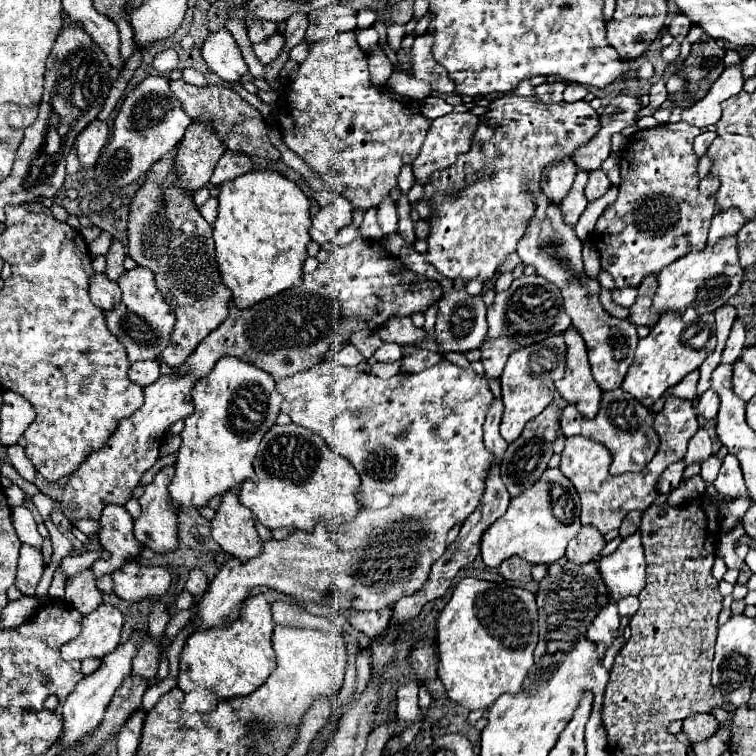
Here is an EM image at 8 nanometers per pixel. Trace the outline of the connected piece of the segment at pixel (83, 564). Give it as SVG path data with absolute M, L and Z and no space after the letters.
M98 552L76 554L76 556L68 556L68 558L64 558L60 566L62 566L66 578L70 578L70 576L74 576L76 572L82 572L84 568L90 568L96 560L98 560Z

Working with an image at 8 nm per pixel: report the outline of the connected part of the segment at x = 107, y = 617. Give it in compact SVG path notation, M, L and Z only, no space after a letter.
M100 604L82 618L80 634L62 646L64 660L102 658L110 654L120 640L124 616L110 604Z

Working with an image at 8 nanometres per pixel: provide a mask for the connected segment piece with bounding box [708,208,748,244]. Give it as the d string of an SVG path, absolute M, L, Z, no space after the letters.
M728 208L726 212L718 212L712 220L710 226L710 234L708 234L708 244L714 244L716 240L736 234L736 230L740 230L748 220L742 216L742 212L738 212L738 208Z

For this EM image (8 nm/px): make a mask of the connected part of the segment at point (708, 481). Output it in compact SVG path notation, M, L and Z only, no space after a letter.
M712 455L708 460L702 463L700 475L705 482L705 492L710 496L715 498L718 496L713 485L714 480L716 479L719 469L721 467L721 460Z

